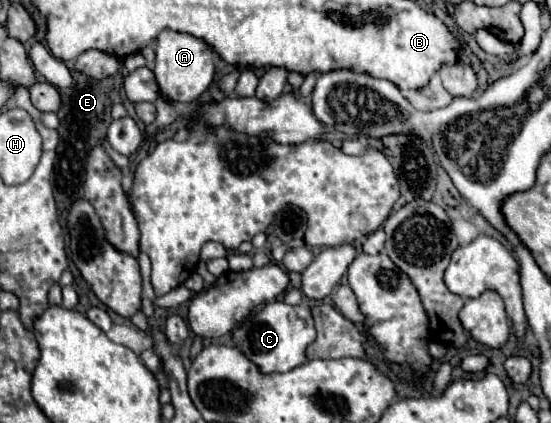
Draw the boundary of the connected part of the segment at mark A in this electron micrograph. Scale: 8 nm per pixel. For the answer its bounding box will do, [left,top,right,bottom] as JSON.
[153,30,215,102]

